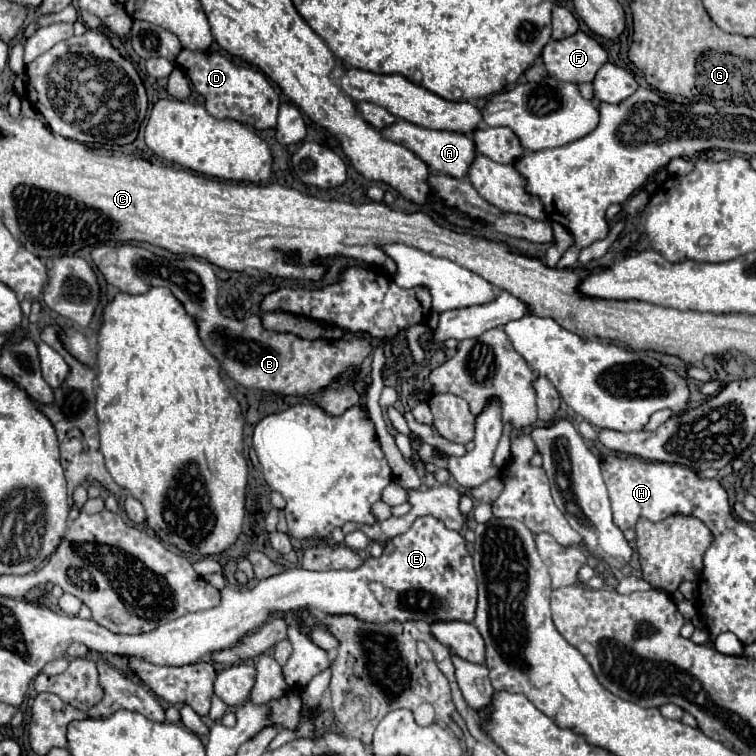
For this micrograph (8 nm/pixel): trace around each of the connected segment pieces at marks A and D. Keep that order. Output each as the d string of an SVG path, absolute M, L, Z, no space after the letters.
M396 120L394 124L386 126L382 130L382 136L390 142L406 146L422 162L426 162L426 166L432 172L454 176L454 178L464 178L472 160L474 160L474 156L476 156L476 146L474 146L472 138L468 138L466 134L448 132L448 130L430 130L430 128L422 128L422 126L416 126L412 122L406 122L406 120Z
M182 48L182 52L176 56L176 66L186 74L194 90L202 94L204 106L210 112L210 116L218 120L234 118L236 122L248 124L256 130L276 126L280 98L262 72L246 66L234 66L234 62L220 52L202 52L202 50L194 52L188 48Z

